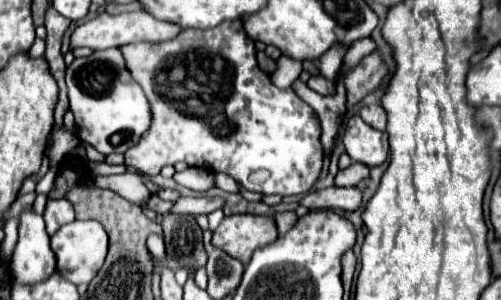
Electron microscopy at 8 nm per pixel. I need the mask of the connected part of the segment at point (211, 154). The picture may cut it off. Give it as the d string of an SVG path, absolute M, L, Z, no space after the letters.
M222 22L216 28L210 30L196 30L196 28L186 28L182 30L176 38L166 40L166 42L138 42L138 44L128 44L120 48L126 62L128 62L128 70L132 70L132 76L136 78L136 82L140 82L140 86L144 86L144 92L148 94L148 100L152 102L152 126L148 132L142 134L140 142L136 146L132 146L126 152L126 166L134 168L138 172L144 172L146 176L156 176L160 174L160 168L166 164L176 164L176 162L186 162L190 166L198 166L198 168L206 168L212 172L224 172L228 176L232 176L238 184L242 184L246 190L252 192L262 192L262 194L282 194L282 196L294 196L294 194L304 194L308 192L314 182L318 180L318 174L322 170L322 162L324 162L324 154L322 154L322 142L320 142L320 134L322 134L322 126L318 120L316 110L312 110L310 104L306 104L296 90L290 88L278 88L272 84L270 76L266 72L262 72L258 68L256 62L256 48L254 48L254 40L244 32L242 22Z

